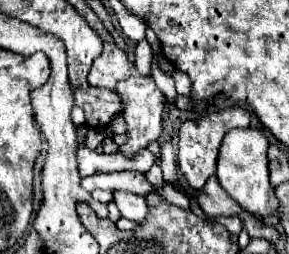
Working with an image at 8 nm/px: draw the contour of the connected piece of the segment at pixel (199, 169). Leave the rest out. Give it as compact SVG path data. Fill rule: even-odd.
M238 105L218 109L218 111L210 111L210 113L202 113L200 117L188 119L188 121L182 123L180 133L178 133L178 167L180 167L182 175L186 177L192 191L202 189L206 179L210 175L214 175L218 149L220 149L220 143L222 143L224 135L230 129L248 127L248 125L250 125L250 113L246 109L242 109L242 107L238 107Z

